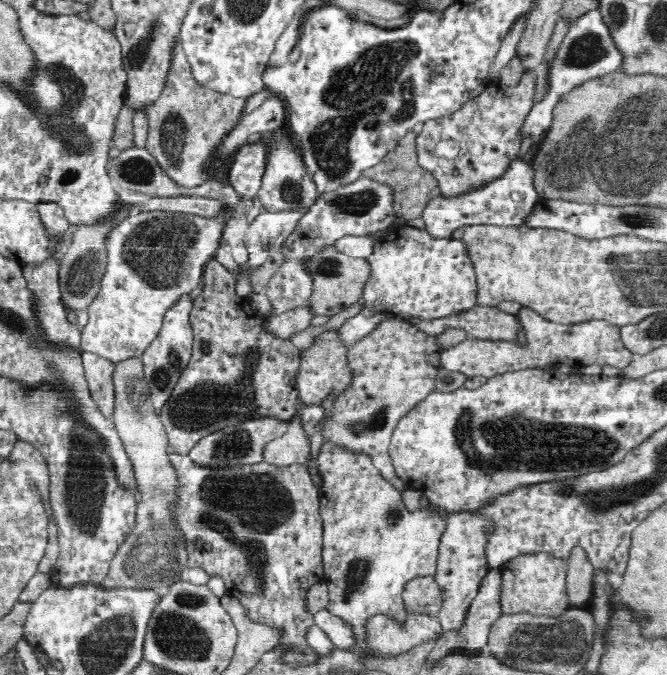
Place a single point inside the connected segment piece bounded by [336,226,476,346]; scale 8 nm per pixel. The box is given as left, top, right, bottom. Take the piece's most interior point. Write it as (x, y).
(414, 276)

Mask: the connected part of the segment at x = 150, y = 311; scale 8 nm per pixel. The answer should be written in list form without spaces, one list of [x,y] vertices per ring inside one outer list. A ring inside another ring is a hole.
[[[228,207],[222,208],[218,216],[212,218],[182,212],[140,211],[116,224],[106,236],[106,275],[100,280],[100,292],[96,292],[94,300],[86,308],[87,325],[82,330],[80,328],[80,352],[94,353],[113,363],[128,360],[132,356],[141,357],[145,348],[158,336],[164,313],[180,297],[188,295],[201,283],[205,266],[214,259],[220,244],[224,228],[221,216],[226,215],[228,210]]]

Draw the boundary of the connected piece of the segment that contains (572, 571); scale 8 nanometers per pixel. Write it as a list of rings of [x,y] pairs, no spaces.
[[[580,546],[572,549],[567,560],[566,593],[572,608],[583,607],[593,594],[593,563]]]

